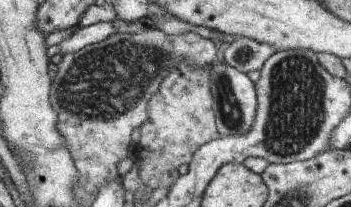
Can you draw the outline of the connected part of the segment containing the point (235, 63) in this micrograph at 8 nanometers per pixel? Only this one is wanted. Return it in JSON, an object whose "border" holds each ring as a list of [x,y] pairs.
{"border":[[[248,37],[236,38],[224,50],[225,61],[244,74],[260,70],[264,63],[277,51],[270,44],[261,43]]]}

